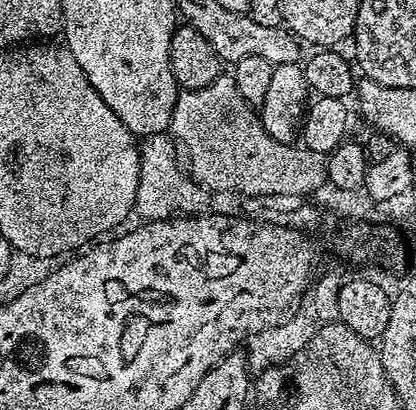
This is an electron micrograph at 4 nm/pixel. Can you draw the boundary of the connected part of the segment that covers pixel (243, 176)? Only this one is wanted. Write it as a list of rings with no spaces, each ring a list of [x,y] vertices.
[[[221,75],[213,79],[209,87],[182,90],[175,104],[169,133],[177,142],[181,153],[183,148],[183,153],[187,156],[185,165],[189,170],[189,176],[208,191],[244,189],[255,197],[278,199],[287,196],[295,199],[300,196],[298,193],[311,193],[327,181],[326,156],[317,151],[309,151],[298,144],[277,143],[277,139],[273,139],[269,131],[265,131],[258,112],[245,99],[241,99],[237,83],[231,75]]]

